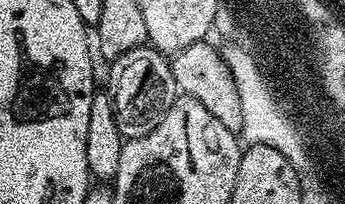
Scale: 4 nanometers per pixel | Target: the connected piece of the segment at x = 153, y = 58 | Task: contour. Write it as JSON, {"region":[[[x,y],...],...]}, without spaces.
{"region":[[[151,46],[126,50],[116,60],[111,61],[113,110],[116,112],[118,130],[124,138],[133,140],[139,136],[149,136],[162,122],[166,110],[178,98],[178,89],[169,57]]]}

